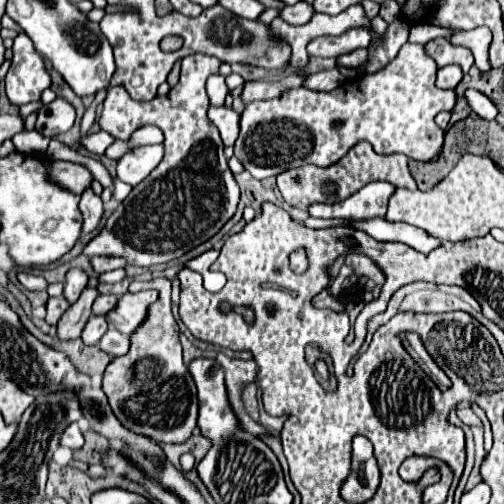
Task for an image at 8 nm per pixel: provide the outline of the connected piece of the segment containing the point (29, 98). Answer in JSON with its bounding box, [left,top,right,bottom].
[6,33,52,105]

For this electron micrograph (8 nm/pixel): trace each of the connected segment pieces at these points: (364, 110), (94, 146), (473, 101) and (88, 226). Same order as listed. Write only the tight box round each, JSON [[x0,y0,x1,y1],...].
[[234,43,456,179],[80,131,114,155],[464,89,498,119],[80,189,104,233]]

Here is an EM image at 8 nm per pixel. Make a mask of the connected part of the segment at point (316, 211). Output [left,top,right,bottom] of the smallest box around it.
[308,181,394,219]

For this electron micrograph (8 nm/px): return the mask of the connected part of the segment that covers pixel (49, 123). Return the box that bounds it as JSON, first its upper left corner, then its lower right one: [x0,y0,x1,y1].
[36,97,76,137]

